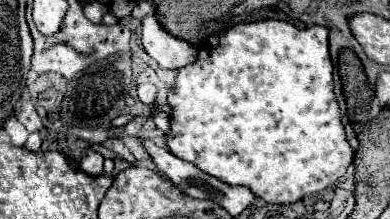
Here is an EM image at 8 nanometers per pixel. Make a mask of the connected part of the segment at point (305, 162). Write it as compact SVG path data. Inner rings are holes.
M265 19L241 23L215 35L199 47L199 59L193 65L179 69L169 105L173 113L167 147L173 155L225 183L251 187L267 203L295 203L305 195L315 195L331 187L353 161L333 95L329 29L323 25L297 29L287 21Z

